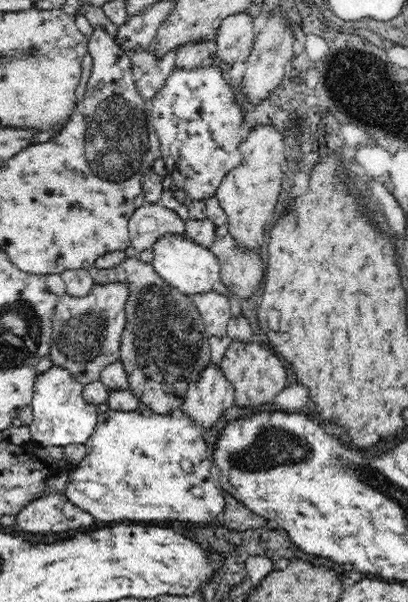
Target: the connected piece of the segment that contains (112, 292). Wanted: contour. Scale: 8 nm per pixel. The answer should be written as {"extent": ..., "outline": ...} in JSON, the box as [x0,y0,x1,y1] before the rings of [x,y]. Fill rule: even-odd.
{"extent":[49,282,128,384],"outline":[[[124,282],[113,284],[94,284],[89,294],[84,297],[75,297],[69,293],[59,296],[56,312],[52,318],[52,341],[49,348],[49,368],[61,367],[69,371],[73,378],[81,384],[97,381],[106,366],[118,360],[118,350],[122,330],[126,326],[125,302],[127,299],[128,285]]]}

